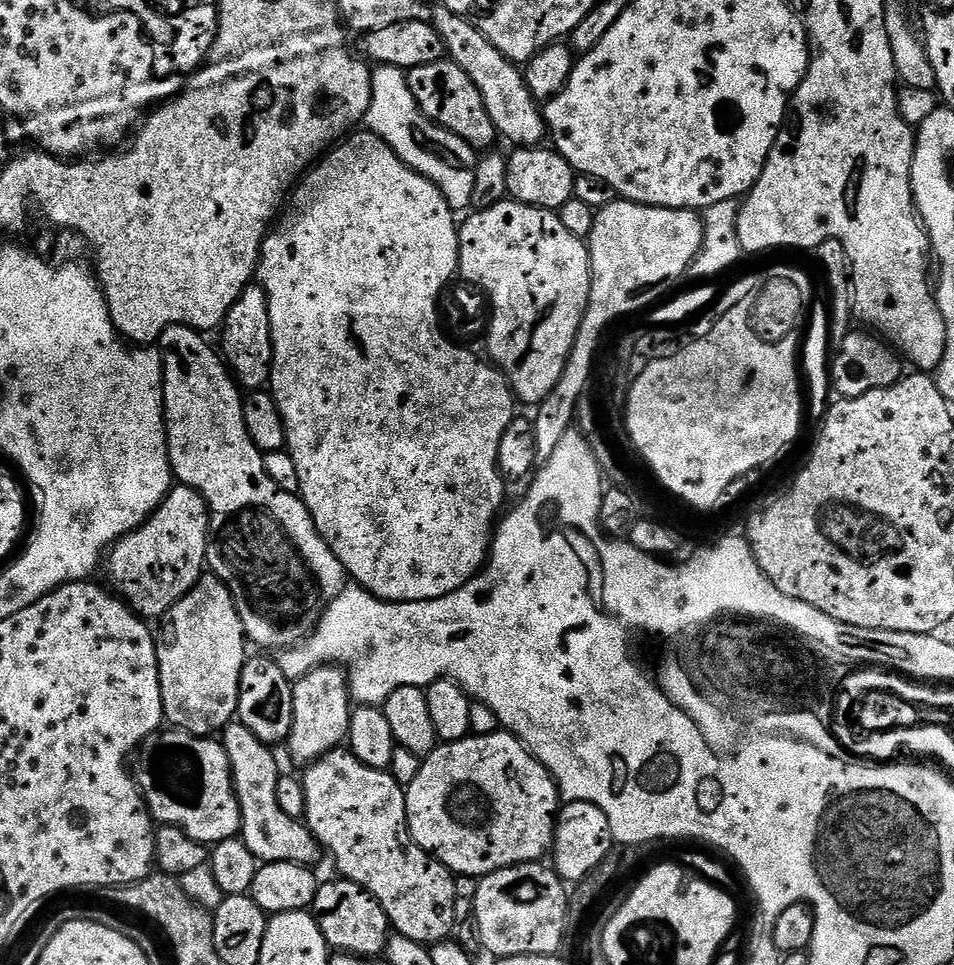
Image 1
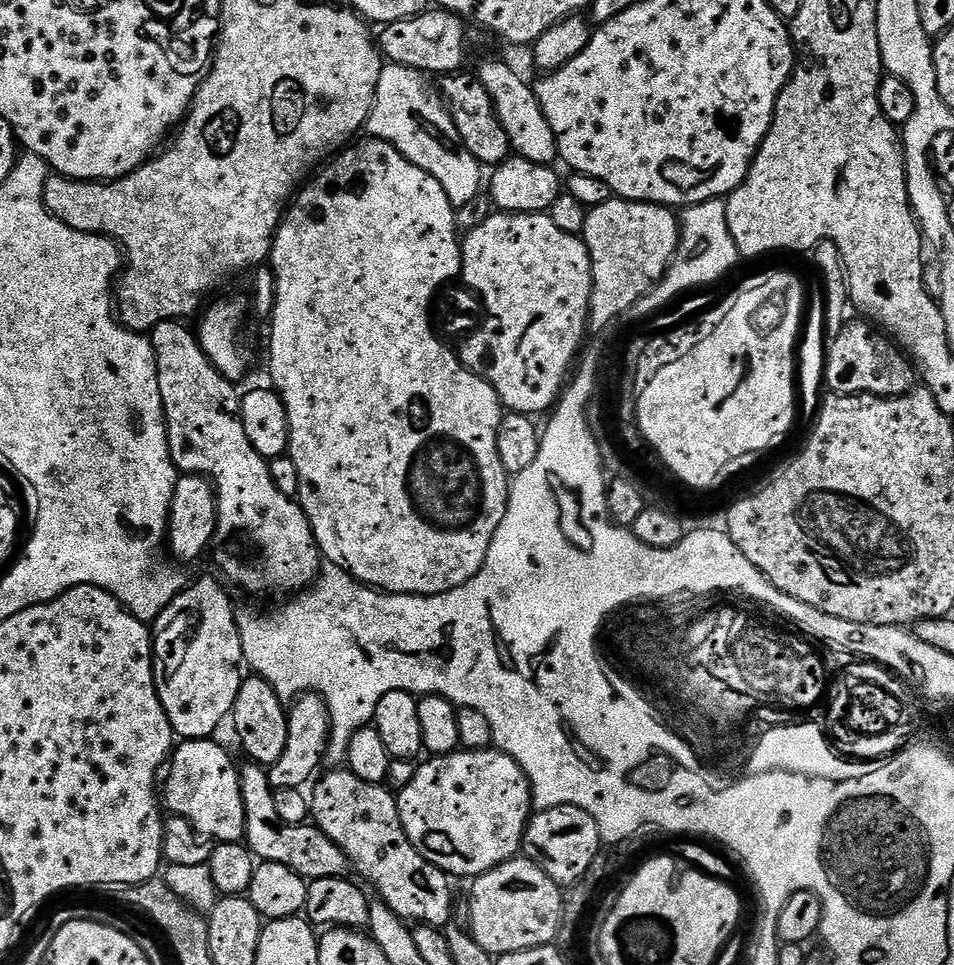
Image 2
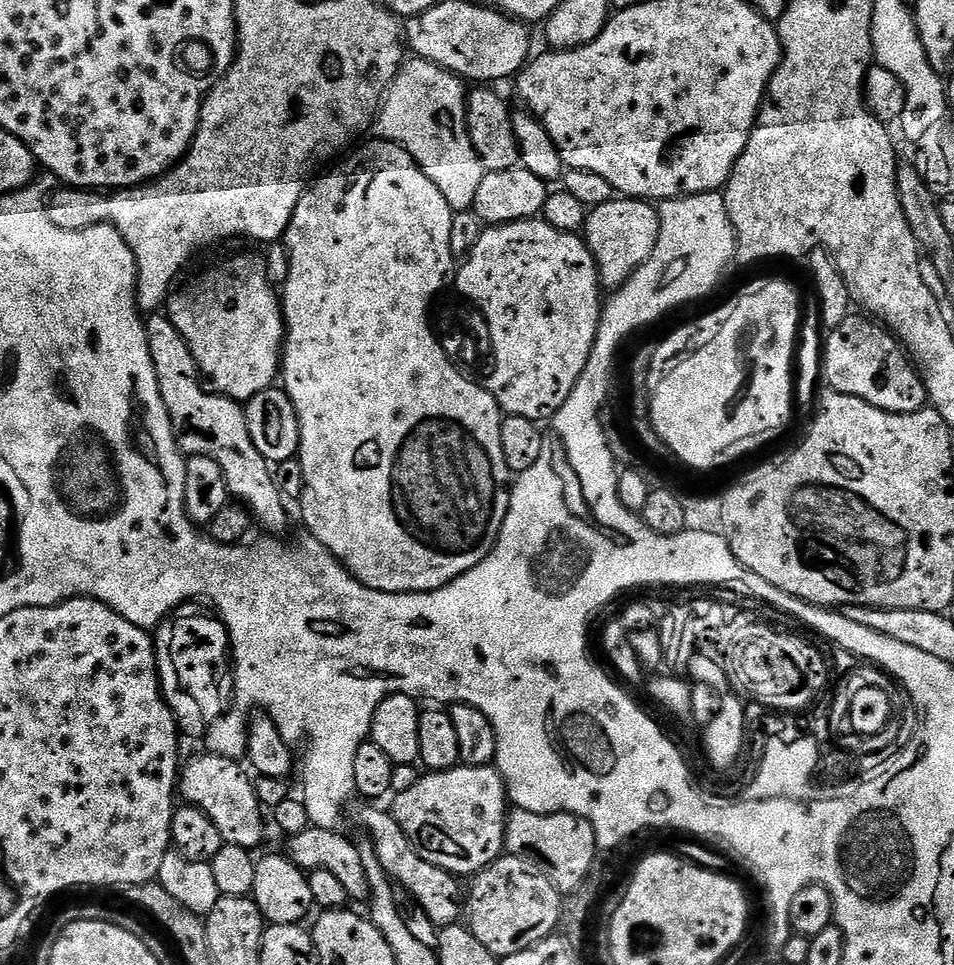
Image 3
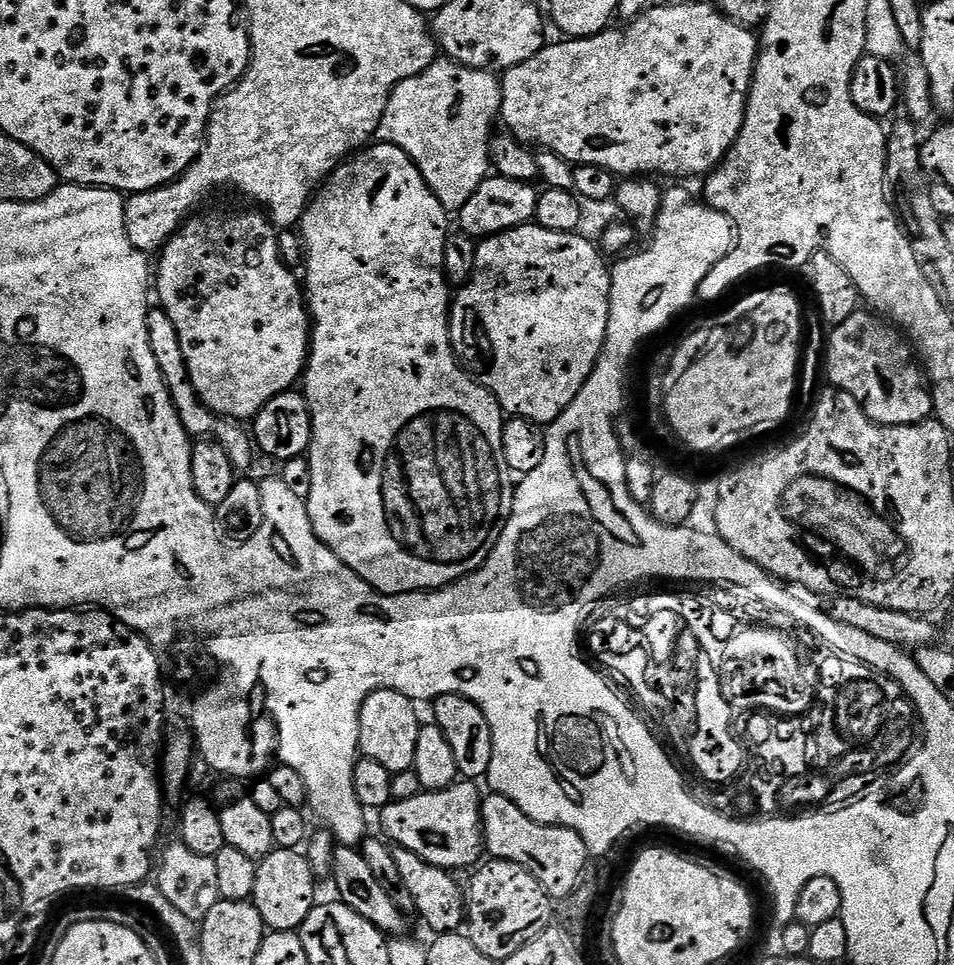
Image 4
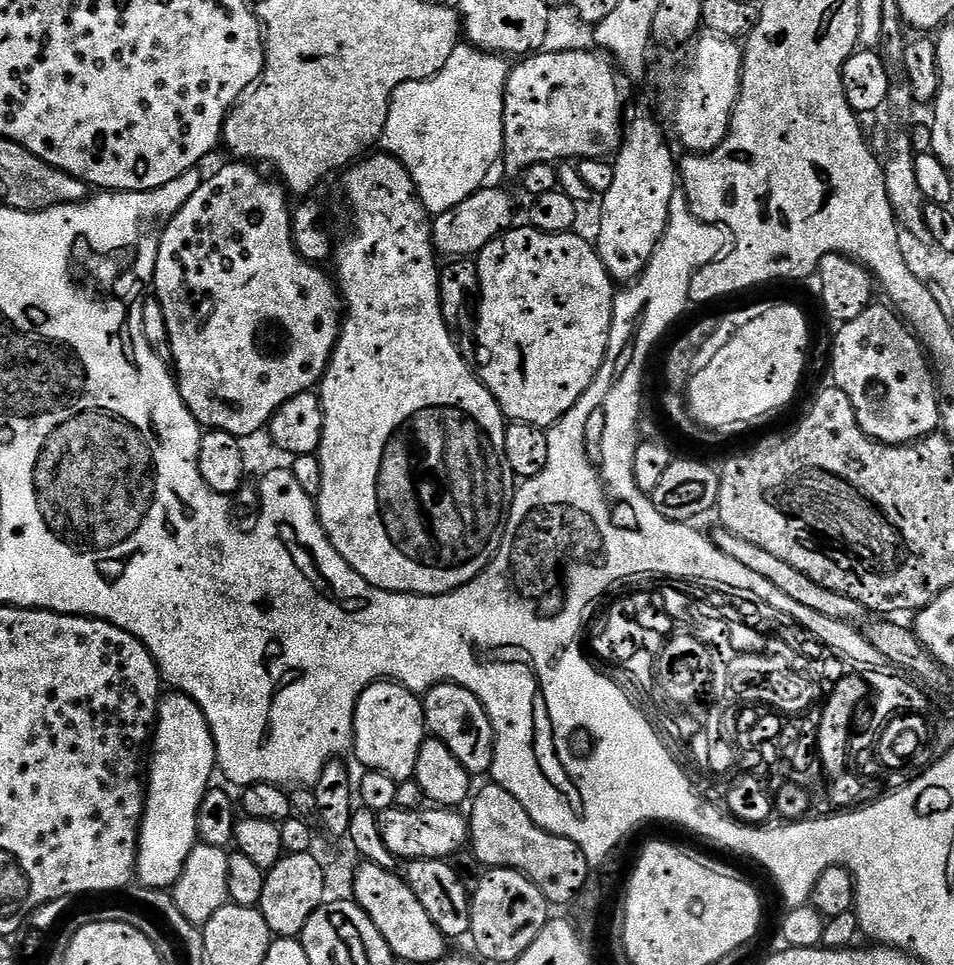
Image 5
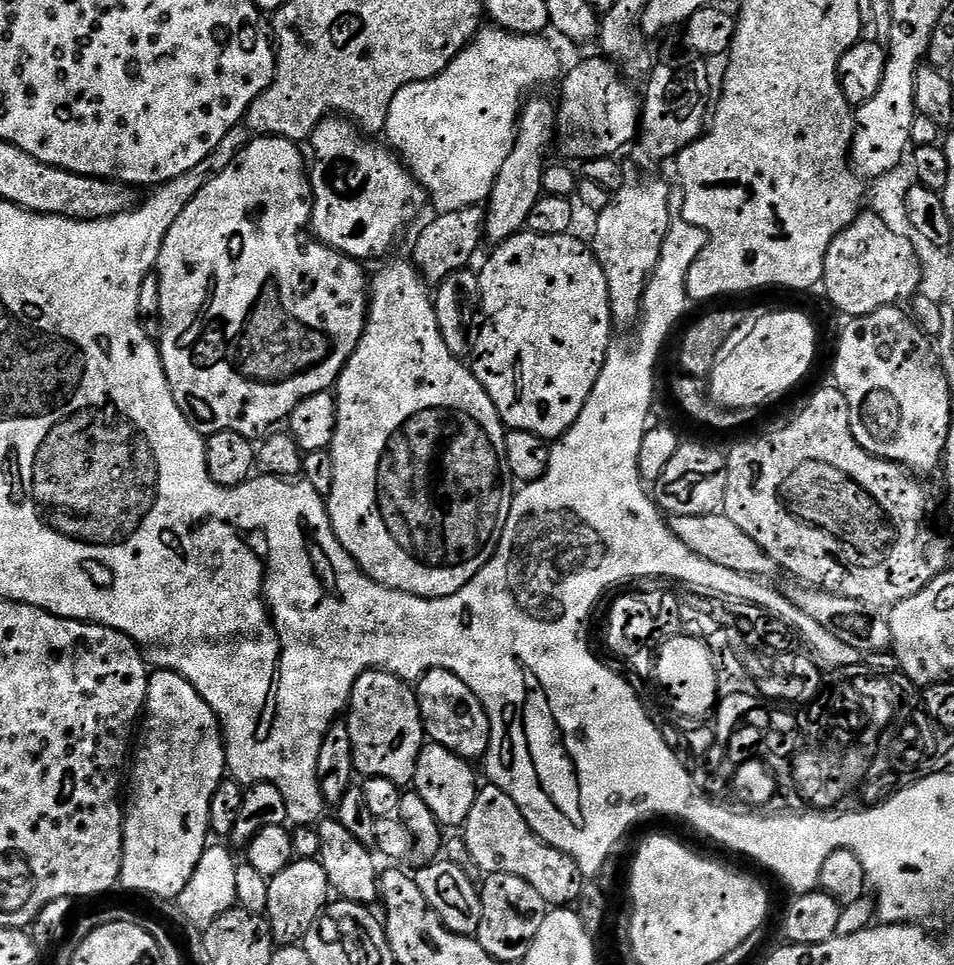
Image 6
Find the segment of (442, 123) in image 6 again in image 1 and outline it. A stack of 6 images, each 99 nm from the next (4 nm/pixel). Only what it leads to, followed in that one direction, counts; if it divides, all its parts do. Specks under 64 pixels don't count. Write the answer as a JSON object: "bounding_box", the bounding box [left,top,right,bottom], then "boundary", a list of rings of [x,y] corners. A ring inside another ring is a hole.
{"bounding_box":[366,66,477,210],"boundary":[[[380,66],[372,74],[372,97],[366,117],[367,131],[382,138],[398,154],[398,158],[418,174],[432,180],[453,210],[468,208],[474,194],[474,170],[477,153],[462,138],[438,126],[418,106],[410,94],[408,78],[403,68]]]}

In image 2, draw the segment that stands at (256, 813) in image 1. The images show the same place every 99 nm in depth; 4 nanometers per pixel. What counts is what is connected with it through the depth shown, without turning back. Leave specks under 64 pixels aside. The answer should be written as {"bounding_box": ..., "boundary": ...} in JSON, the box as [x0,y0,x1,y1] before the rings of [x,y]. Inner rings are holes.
{"bounding_box":[240,762,350,882],"boundary":[[[248,762],[245,765],[240,768],[240,789],[246,814],[244,840],[253,857],[286,866],[309,882],[323,876],[343,877],[347,873],[344,871],[350,868],[343,850],[315,826],[307,823],[281,824],[274,814],[274,790],[268,781],[267,771],[257,763]]]}

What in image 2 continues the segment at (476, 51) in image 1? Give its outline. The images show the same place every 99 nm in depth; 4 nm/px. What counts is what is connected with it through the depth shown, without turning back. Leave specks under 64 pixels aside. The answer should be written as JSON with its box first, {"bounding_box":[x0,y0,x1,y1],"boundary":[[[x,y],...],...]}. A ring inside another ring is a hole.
{"bounding_box":[478,60,560,165],"boundary":[[[504,60],[482,61],[478,75],[482,86],[486,86],[486,94],[490,94],[494,102],[498,120],[510,138],[513,153],[526,158],[526,162],[555,165],[560,160],[558,142],[554,138],[554,130],[550,130],[550,122],[546,122],[546,114],[538,102],[535,87],[527,84]]]}

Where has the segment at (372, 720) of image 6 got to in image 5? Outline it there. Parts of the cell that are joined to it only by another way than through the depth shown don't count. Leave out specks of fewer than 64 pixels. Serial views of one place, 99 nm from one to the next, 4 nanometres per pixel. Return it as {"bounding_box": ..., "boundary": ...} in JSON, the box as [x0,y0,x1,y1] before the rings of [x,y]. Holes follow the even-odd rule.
{"bounding_box":[352,682,426,782],"boundary":[[[377,682],[358,698],[352,719],[352,748],[370,772],[381,772],[397,782],[415,777],[418,750],[426,739],[421,697],[395,682]]]}

